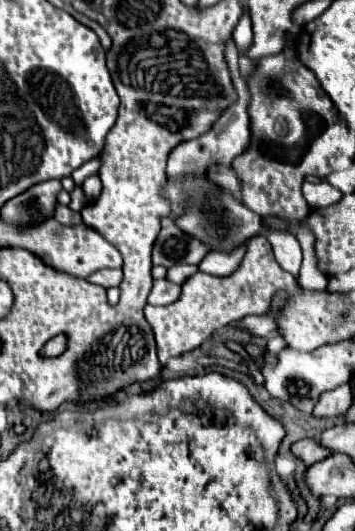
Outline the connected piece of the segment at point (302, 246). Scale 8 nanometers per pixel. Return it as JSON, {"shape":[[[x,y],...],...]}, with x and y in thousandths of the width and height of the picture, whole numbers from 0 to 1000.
{"shape":[[[656,75],[645,79],[645,90],[634,102],[645,113],[645,132],[656,132],[656,158],[668,158],[673,188],[668,196],[656,196],[656,203],[639,203],[634,215],[623,215],[623,222],[600,234],[600,241],[583,252],[544,260],[532,267],[510,267],[499,279],[487,279],[476,305],[470,305],[470,335],[504,347],[515,358],[515,403],[487,403],[487,418],[499,422],[499,429],[510,429],[515,437],[527,437],[532,444],[566,456],[606,456],[606,475],[656,475],[662,467],[685,463],[690,452],[707,448],[713,441],[741,443],[758,452],[758,460],[769,460],[769,475],[780,478],[783,497],[808,512],[820,512],[825,520],[842,516],[839,527],[854,542],[882,548],[918,546],[924,524],[893,503],[887,446],[856,427],[856,414],[851,414],[854,424],[831,439],[834,448],[814,433],[761,431],[752,422],[741,422],[735,407],[707,399],[690,384],[668,380],[668,373],[645,358],[611,350],[589,335],[589,324],[606,316],[606,309],[651,313],[662,294],[679,294],[707,271],[707,218],[701,218],[707,177],[690,158],[690,147],[679,147],[673,139],[668,90]]]}

